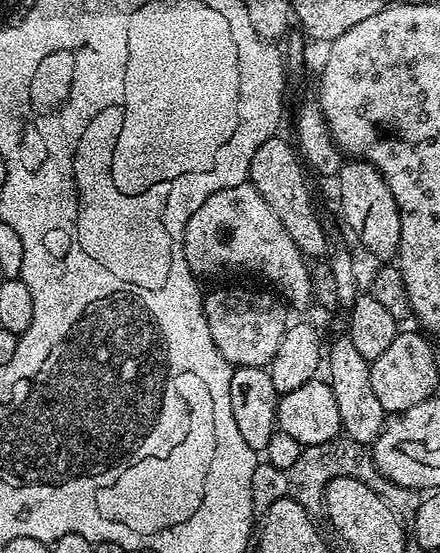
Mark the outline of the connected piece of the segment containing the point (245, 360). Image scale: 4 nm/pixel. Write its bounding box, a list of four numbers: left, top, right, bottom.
[204,289,287,367]

